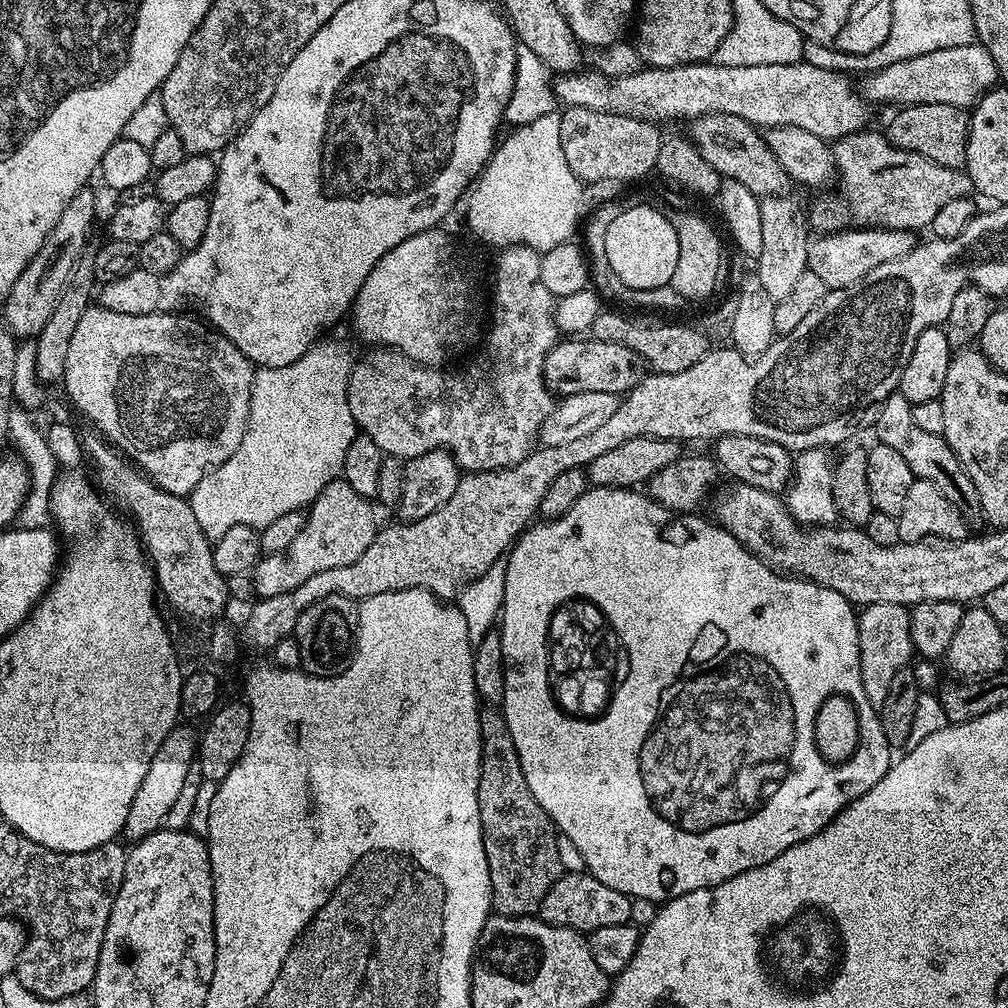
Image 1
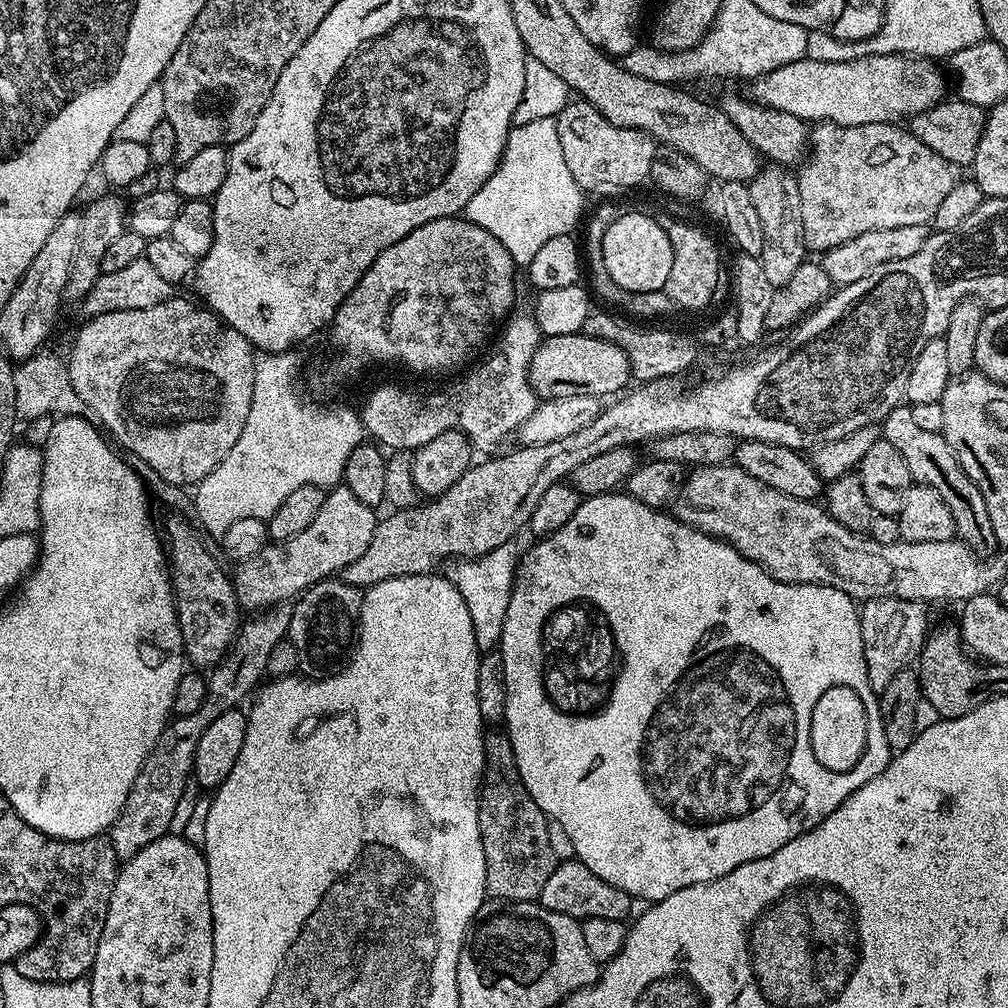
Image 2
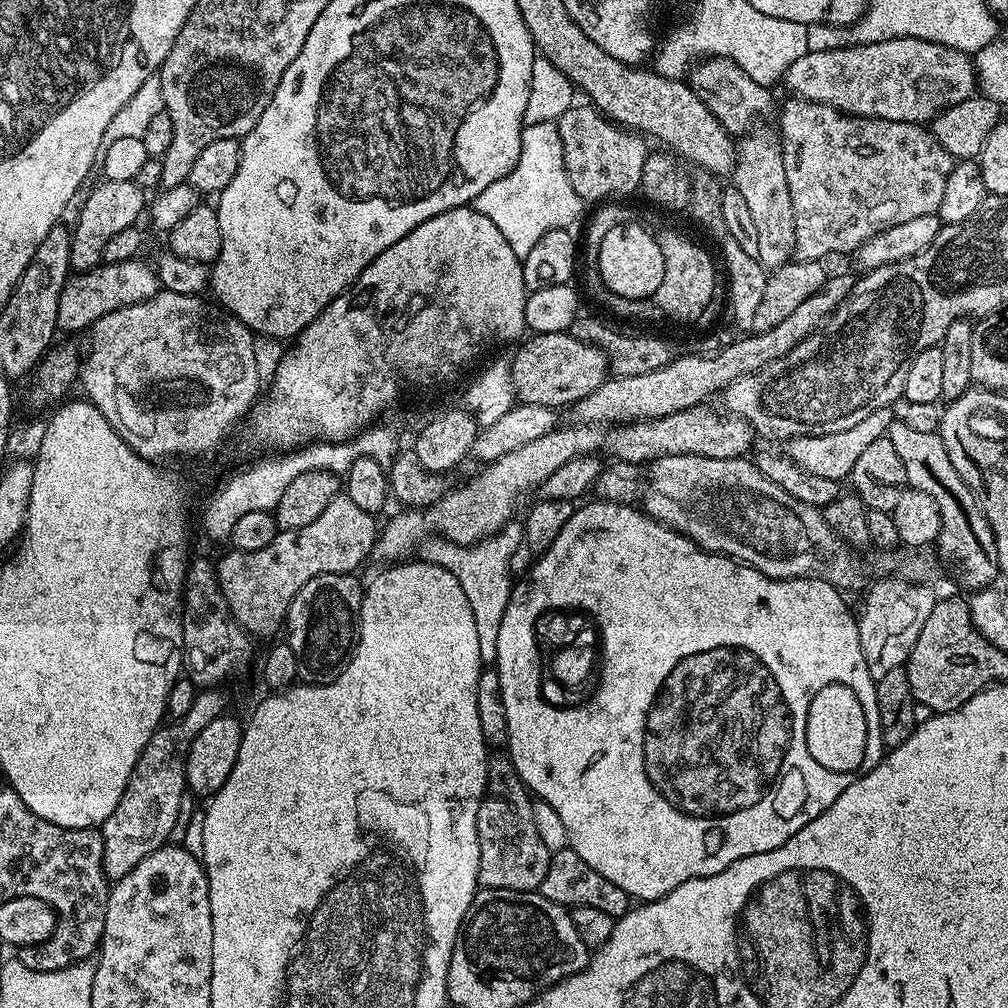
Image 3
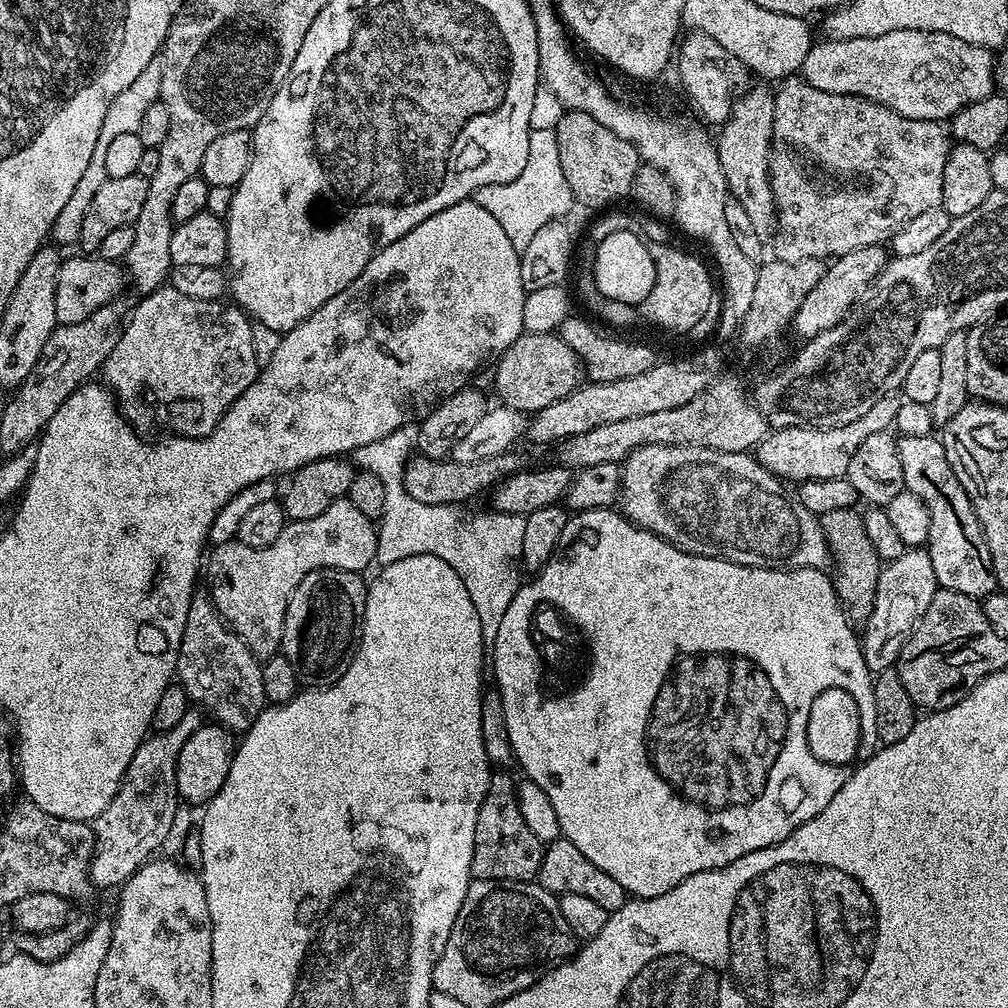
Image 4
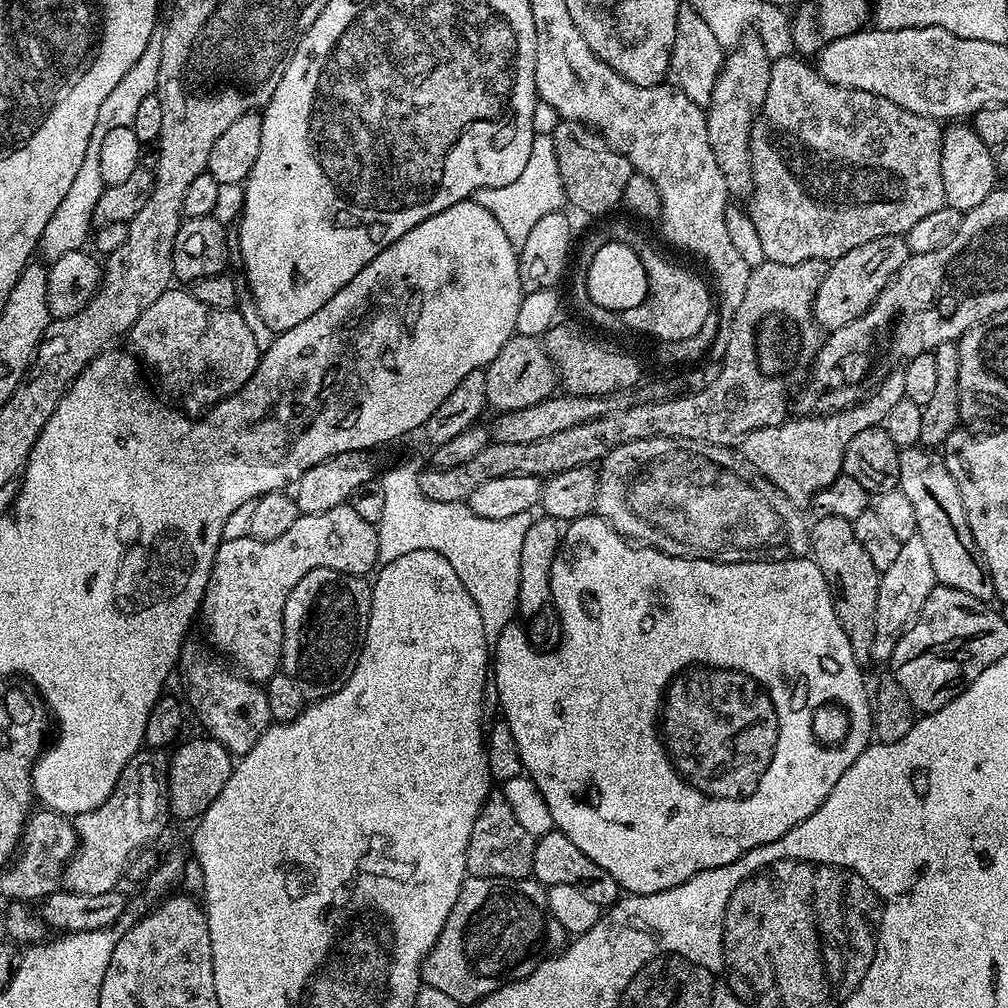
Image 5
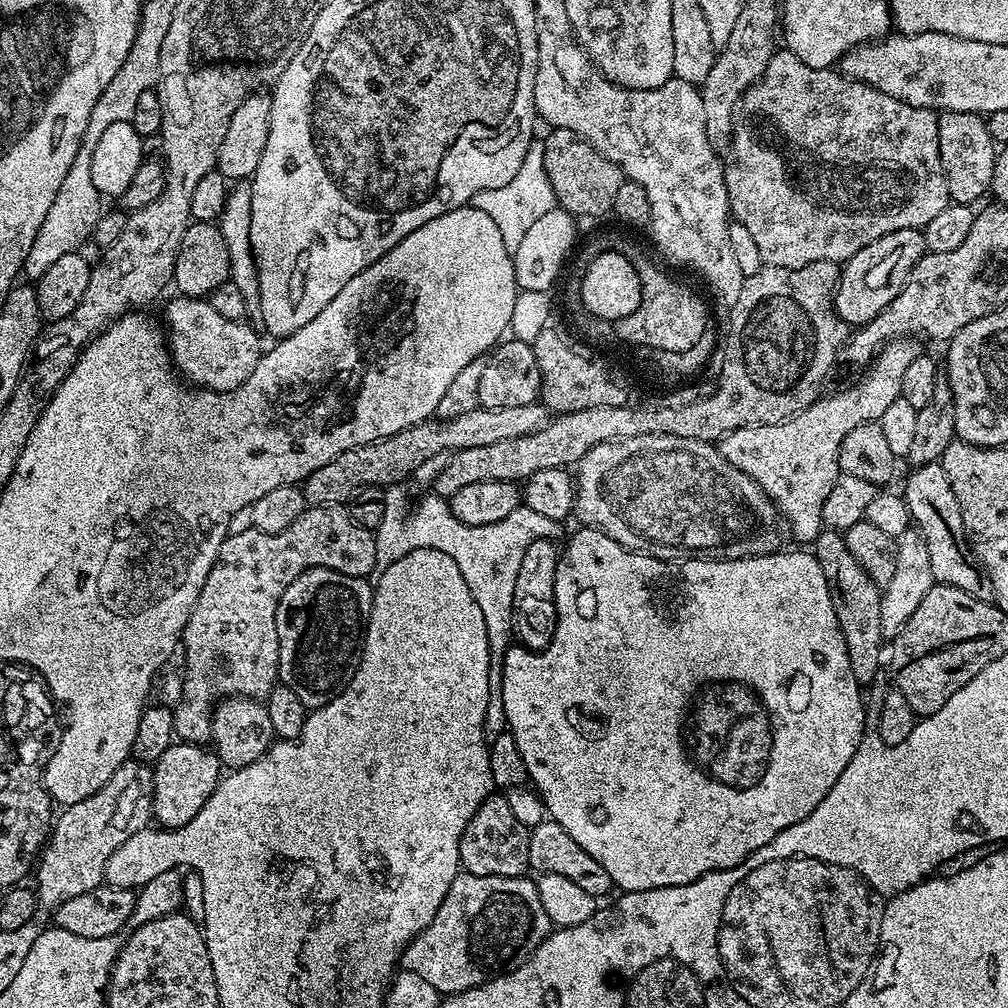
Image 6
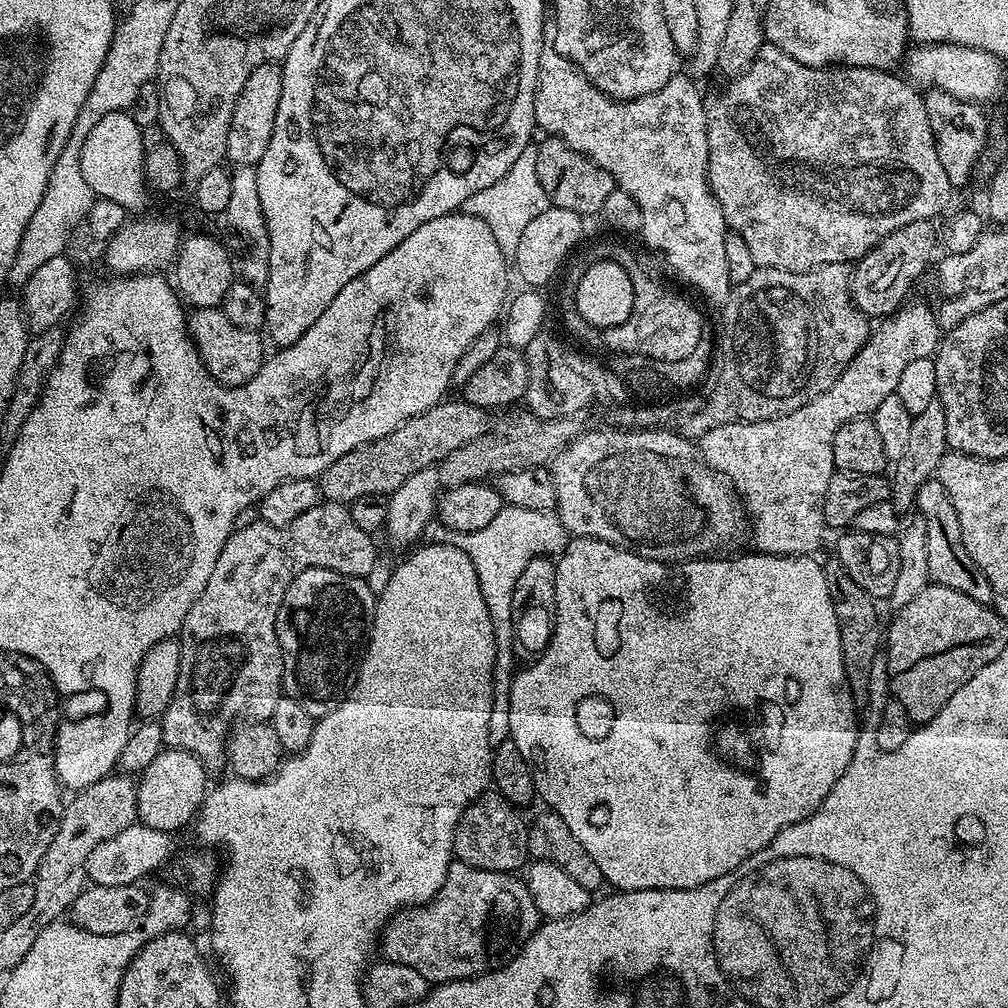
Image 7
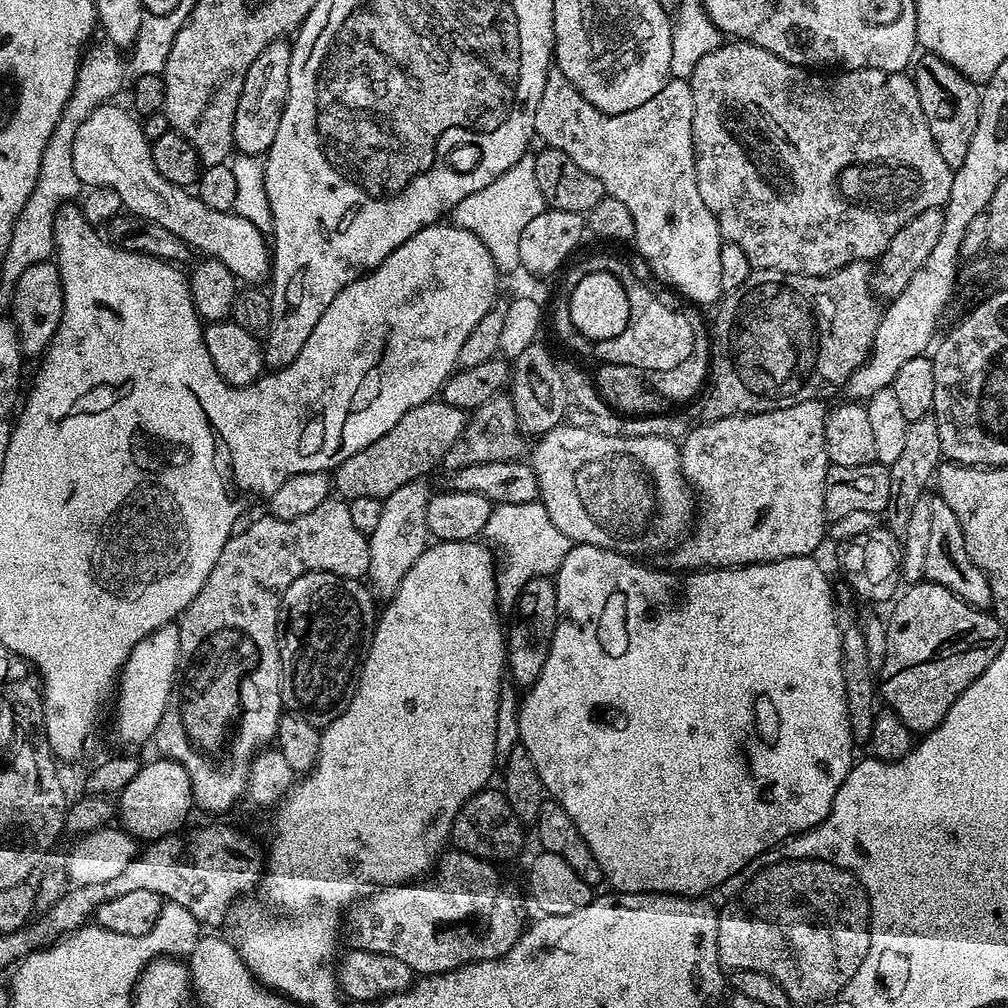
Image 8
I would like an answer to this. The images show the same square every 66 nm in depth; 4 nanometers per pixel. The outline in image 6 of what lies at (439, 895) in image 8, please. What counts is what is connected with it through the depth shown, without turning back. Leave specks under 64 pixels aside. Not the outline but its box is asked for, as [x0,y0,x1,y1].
[400,871,554,994]

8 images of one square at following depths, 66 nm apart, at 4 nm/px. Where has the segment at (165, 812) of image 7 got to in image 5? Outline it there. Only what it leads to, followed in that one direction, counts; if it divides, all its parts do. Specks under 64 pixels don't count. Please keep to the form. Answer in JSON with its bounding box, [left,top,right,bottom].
[166,734,234,820]

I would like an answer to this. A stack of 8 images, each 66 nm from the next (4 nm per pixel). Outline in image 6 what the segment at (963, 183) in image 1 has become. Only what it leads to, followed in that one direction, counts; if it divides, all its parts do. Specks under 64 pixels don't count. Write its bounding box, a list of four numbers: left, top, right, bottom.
[724,50,950,268]

